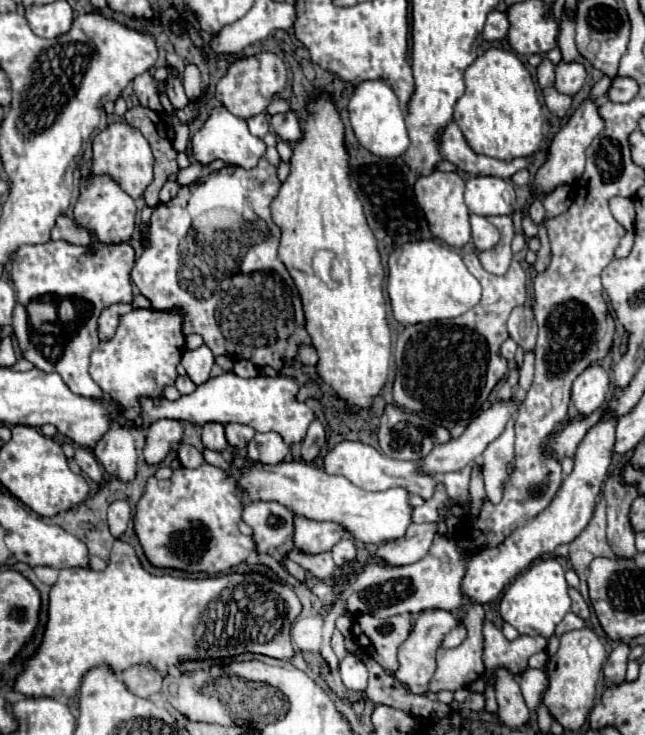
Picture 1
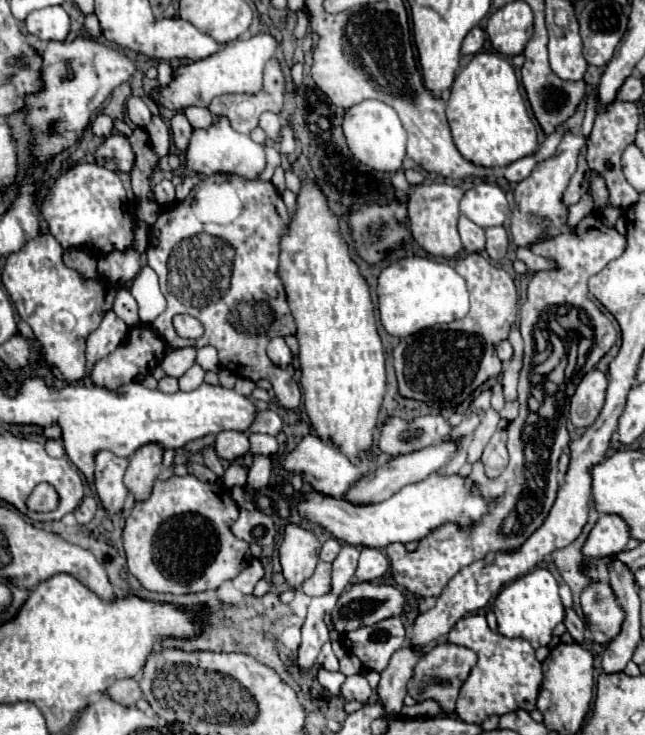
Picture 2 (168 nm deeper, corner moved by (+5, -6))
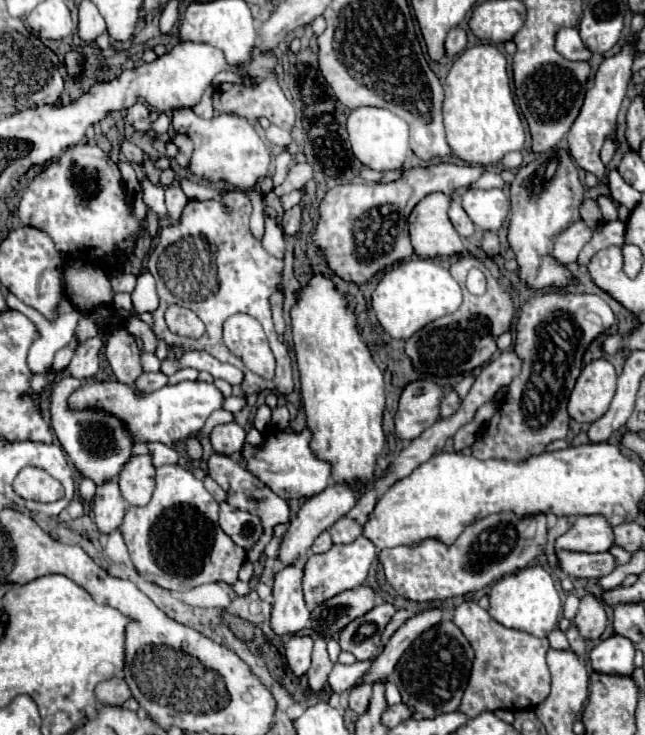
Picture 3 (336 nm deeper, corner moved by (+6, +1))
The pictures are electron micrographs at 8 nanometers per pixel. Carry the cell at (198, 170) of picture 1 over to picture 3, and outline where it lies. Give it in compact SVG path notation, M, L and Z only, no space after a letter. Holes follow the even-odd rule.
M173 184L173 186L167 186L167 188L165 188L165 206L167 206L169 218L171 218L173 222L179 220L181 210L185 208L187 202L189 202L189 198L183 194L183 190L181 190L179 184Z

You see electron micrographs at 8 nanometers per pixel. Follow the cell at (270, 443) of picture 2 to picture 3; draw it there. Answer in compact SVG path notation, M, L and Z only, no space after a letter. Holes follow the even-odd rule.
M263 404L263 406L259 406L257 412L255 412L253 426L265 434L265 432L269 430L269 424L271 424L271 408L269 408L267 404Z

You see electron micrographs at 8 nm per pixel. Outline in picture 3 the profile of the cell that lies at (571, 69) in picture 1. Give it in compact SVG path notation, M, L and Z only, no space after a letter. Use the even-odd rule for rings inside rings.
M563 28L557 32L555 48L561 56L569 60L589 60L591 52L581 42L581 36L577 34L577 28Z

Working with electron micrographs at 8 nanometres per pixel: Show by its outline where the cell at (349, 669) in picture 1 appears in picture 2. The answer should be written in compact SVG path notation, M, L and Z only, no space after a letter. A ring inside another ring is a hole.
M356 673L356 675L348 675L344 685L342 685L342 697L346 701L362 701L362 703L368 703L368 699L372 697L372 689L366 681L366 677L362 673Z

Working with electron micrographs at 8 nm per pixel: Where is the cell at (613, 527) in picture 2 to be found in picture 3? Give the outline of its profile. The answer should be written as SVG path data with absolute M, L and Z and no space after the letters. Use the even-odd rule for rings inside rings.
M577 516L573 526L557 538L555 548L571 552L607 552L613 546L613 530L601 516Z

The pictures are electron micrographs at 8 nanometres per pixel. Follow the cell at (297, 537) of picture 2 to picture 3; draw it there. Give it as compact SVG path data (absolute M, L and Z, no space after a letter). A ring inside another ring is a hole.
M287 566L281 568L273 584L273 608L271 608L271 630L279 636L295 634L307 626L311 610L305 606L301 594L303 568Z

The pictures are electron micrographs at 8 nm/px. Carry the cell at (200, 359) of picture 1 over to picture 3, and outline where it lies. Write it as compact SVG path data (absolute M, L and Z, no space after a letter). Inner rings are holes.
M181 368L181 370L177 370L173 376L169 376L169 382L167 384L179 384L179 382L185 382L185 380L197 380L197 370L193 370L193 368Z

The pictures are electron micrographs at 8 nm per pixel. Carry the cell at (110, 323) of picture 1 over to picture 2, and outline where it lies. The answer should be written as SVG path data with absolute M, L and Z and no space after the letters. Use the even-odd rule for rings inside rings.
M114 311L106 313L100 327L94 333L90 333L90 337L86 341L88 365L110 355L124 341L126 335L128 335L128 325Z

